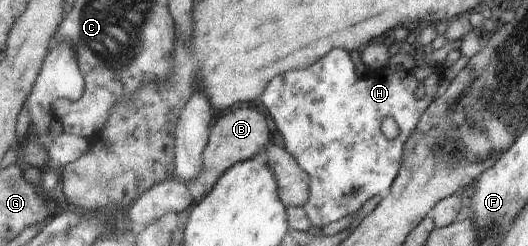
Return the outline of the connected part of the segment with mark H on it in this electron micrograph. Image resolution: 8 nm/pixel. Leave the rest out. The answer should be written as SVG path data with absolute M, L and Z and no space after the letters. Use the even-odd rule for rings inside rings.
M333 49L333 53L317 61L317 65L311 65L305 71L283 73L273 85L269 85L269 89L265 89L265 95L259 97L257 103L270 113L280 144L309 174L311 195L302 208L312 225L323 228L347 215L356 214L367 199L392 187L403 163L407 141L432 103L439 83L444 80L444 70L443 65L435 67L434 73L422 83L413 77L412 71L393 71L389 66L359 75L349 53L345 49ZM385 117L393 117L397 122L399 135L395 139L388 139L381 132L381 121Z

